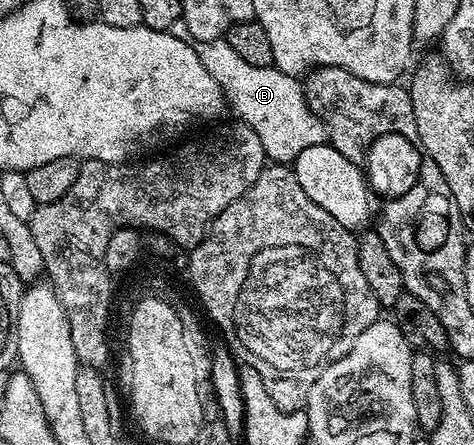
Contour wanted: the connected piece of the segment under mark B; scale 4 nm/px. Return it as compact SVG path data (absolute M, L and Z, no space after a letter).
M215 38L212 42L199 43L197 45L199 58L206 70L210 72L219 88L224 93L225 101L235 110L235 114L242 122L247 124L257 133L262 143L265 157L276 164L293 163L297 156L306 148L321 145L326 138L319 119L305 102L303 83L295 75L282 73L274 66L258 68L257 65L249 64L235 52L228 42L223 38Z

